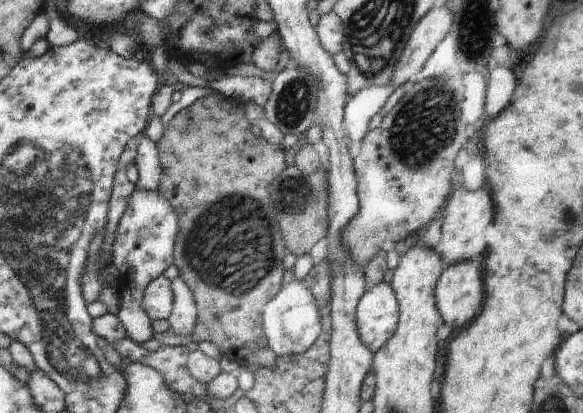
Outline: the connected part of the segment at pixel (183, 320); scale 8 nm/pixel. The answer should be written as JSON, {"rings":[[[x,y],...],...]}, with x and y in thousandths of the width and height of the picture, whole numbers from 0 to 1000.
{"rings":[[[309,668],[293,680],[293,695],[298,731],[293,751],[295,760],[286,772],[304,811],[328,816],[338,768],[331,712]]]}

